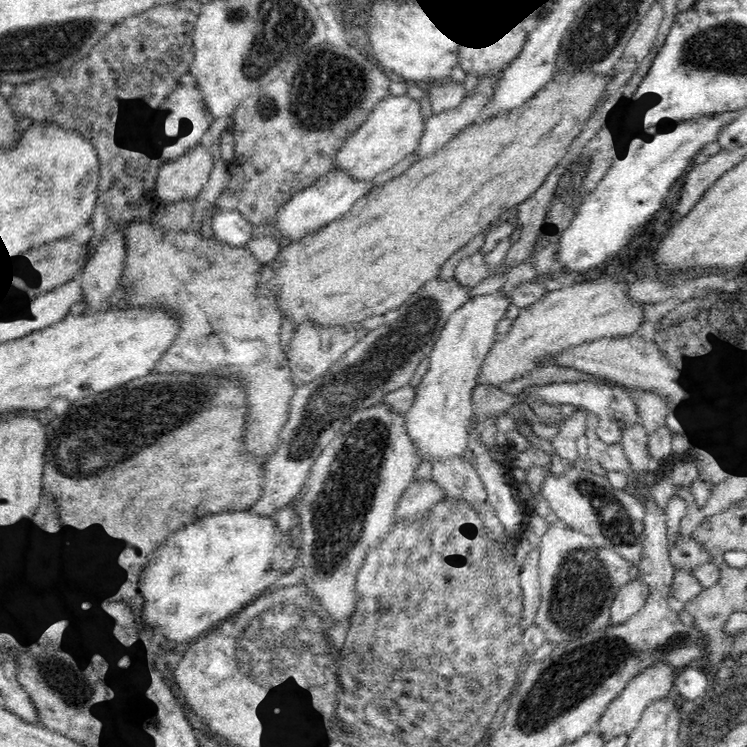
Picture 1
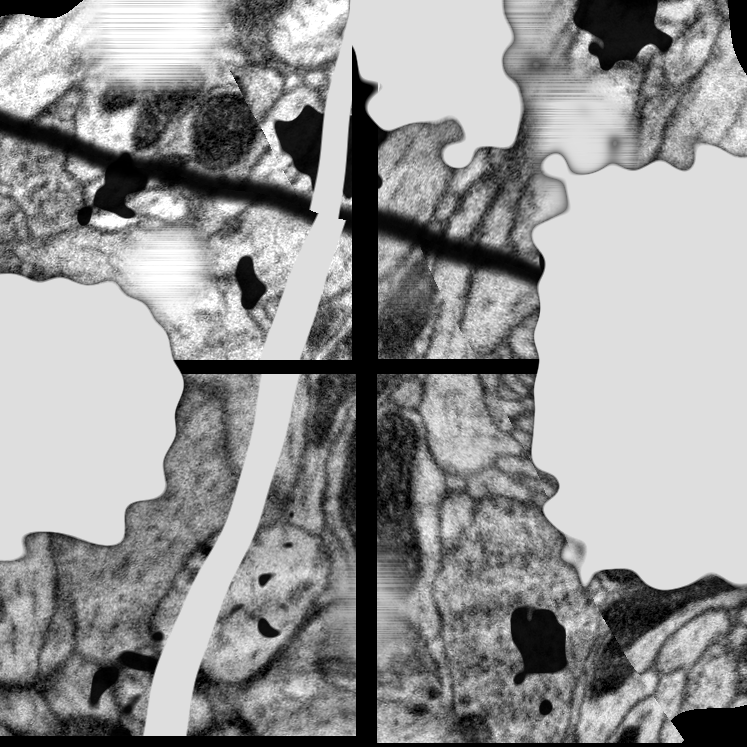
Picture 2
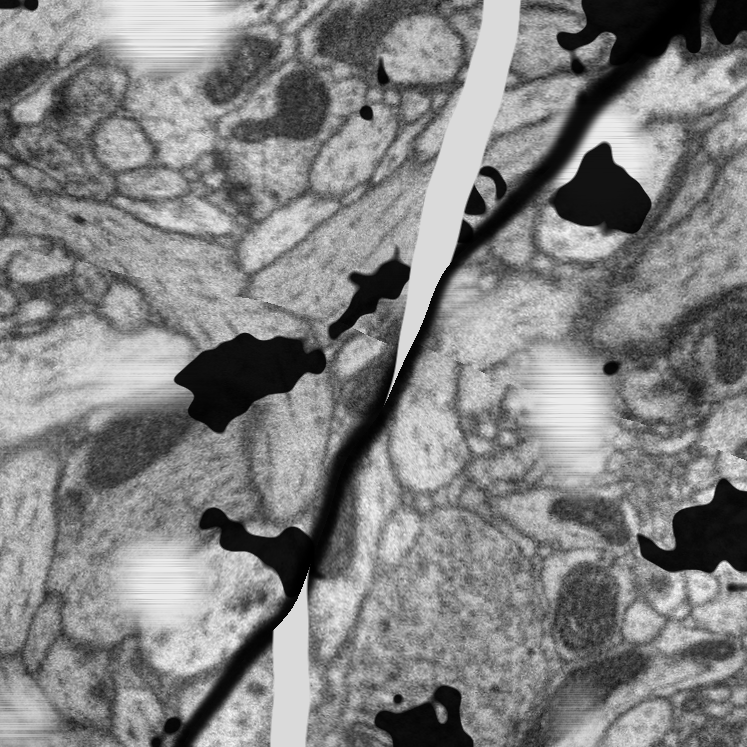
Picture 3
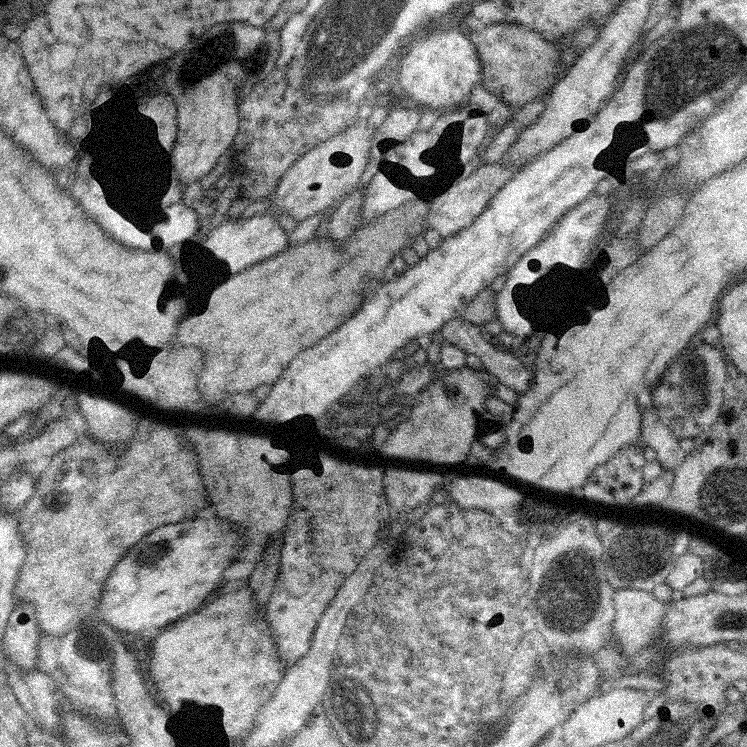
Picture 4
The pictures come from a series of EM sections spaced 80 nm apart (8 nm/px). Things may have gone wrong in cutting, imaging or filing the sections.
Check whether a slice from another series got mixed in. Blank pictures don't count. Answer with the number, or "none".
none

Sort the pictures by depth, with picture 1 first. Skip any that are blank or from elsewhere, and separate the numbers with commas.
1, 2, 3, 4

